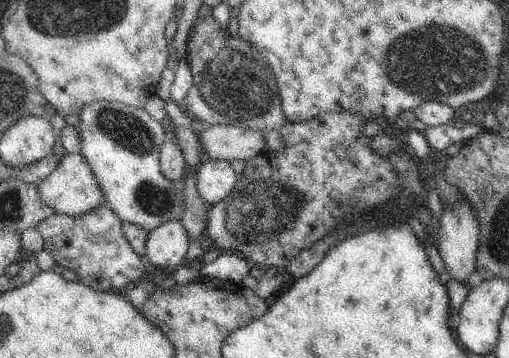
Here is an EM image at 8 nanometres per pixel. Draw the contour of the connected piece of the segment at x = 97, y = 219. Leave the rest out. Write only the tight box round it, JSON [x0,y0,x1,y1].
[36,205,146,291]

